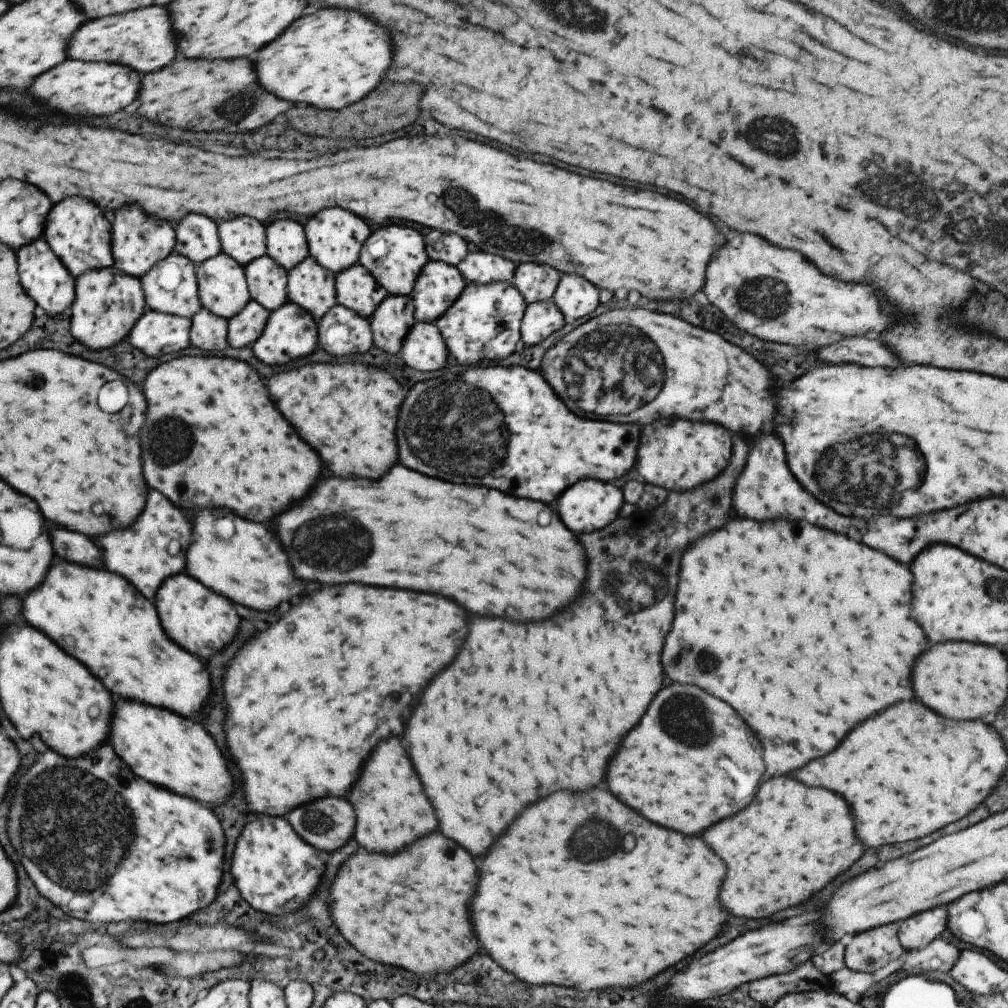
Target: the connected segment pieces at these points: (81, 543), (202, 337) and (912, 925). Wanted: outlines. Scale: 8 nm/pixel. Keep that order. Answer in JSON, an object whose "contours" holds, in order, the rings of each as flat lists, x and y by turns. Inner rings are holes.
{"contours":[[[56,528,52,530,52,542,54,542,54,552,56,556,66,562,76,562,82,566,90,568,100,568,102,566,102,550,100,546,78,532,68,532,66,528]],[[200,309,191,318,191,346,206,352,220,352,229,347,227,339,228,321,217,317,208,309]],[[946,908,928,910,924,914,916,914,908,920,900,922,900,944,906,951,921,949,928,946,946,930,948,912]]]}

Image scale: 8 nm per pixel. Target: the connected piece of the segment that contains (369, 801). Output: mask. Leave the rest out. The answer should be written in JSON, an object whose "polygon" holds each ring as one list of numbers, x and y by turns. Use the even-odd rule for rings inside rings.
{"polygon":[[390,738,390,740,386,740,386,742,380,742,380,746,376,746,376,750,374,750,374,754,372,754,370,762,366,762,366,766,364,766,364,772,362,772,362,776,358,778,356,786,352,786,350,802,352,802,354,810,356,810,356,818,358,818,358,822,356,822,356,834,354,834,354,838,358,840,358,844,360,844,362,848,366,848,366,850,371,852,395,854,396,852,402,850,402,848,406,848,408,844,415,842,417,838,426,836,438,828,438,820,436,820,436,816,434,816,434,808,432,808,430,800,428,800,428,798,426,798,426,794,424,794,424,786,422,786,422,782,420,782,420,778,418,778,418,774,416,774,416,770,414,770,414,766,412,766,410,758,406,756,406,752,404,752,404,756,400,756,400,740,398,740,398,738]]}

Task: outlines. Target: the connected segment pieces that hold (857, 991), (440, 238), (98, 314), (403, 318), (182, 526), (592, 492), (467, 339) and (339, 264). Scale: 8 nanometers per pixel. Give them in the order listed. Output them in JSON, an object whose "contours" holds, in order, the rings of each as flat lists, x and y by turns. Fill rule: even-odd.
{"contours":[[[846,966,831,974,828,978,832,982,834,992,840,993,854,1002,858,1002,860,996,876,984,872,973,856,972]],[[430,230,425,236,426,254,429,260,442,261,457,266,473,249,458,234,444,234,440,230]],[[114,266,82,273,75,279,75,299,71,304,72,336,92,350,112,348,128,338,146,309,140,279,124,274]],[[389,294,368,320,373,332,373,344,399,356,408,331,417,322,412,297]],[[152,490,148,494,148,502,146,502,146,510,144,514,136,520,136,526,130,526,124,532,110,532,106,536,100,538,100,546,104,550,104,564,108,570,124,576,128,582,132,582,148,600,156,598,158,588,162,586,162,582,174,574,184,572,186,568,186,550,192,542,190,536,190,522,186,518,186,514,170,504,168,498,164,498,160,492],[176,538,178,542,178,552,174,552,174,556,168,552,170,542]],[[582,480,568,488,560,500,558,500,558,514,564,520,564,524,581,534,582,532,593,532,608,526,619,517,618,512,625,503,623,490,612,484,604,484,600,480]],[[467,282,458,300,435,323,458,364,474,366,485,360,504,360,518,350,526,306,523,294,511,282]],[[342,208,322,210,320,214,316,214,316,218,310,218,306,222,305,228,309,256,318,262,320,266,331,270,335,274,359,262,360,251,370,234,372,234,372,230,362,218,358,218,358,216,354,216,346,210,342,212]]]}

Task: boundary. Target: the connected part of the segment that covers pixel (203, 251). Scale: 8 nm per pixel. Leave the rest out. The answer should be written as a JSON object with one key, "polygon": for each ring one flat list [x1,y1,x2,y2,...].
{"polygon":[[190,214,176,226,174,252,189,258,198,266,223,252,218,225,206,216]]}

